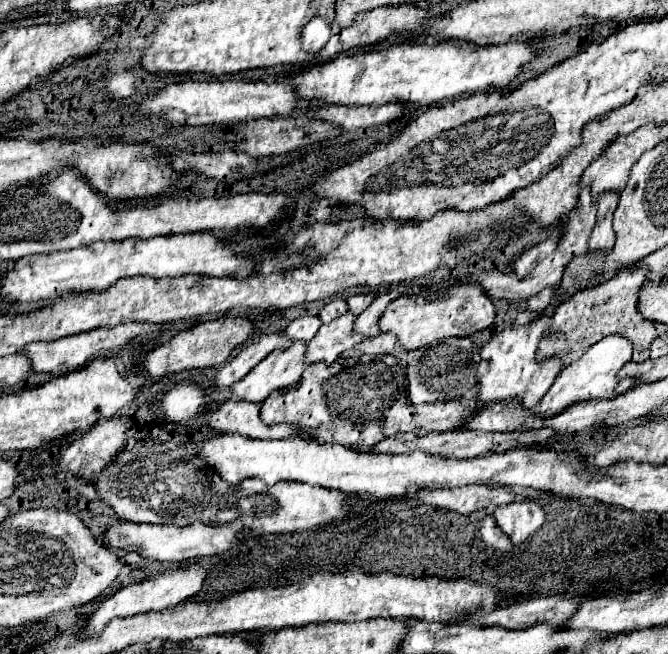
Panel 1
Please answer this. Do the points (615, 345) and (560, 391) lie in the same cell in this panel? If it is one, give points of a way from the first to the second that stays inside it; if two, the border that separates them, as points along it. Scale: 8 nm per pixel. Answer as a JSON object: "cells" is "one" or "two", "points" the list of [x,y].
{"cells":"one","points":[[587,377]]}

